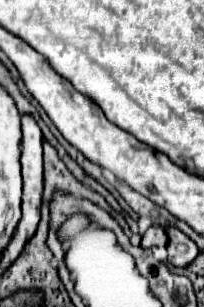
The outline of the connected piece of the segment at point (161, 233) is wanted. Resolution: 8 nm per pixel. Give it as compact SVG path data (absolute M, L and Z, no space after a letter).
M150 226L146 234L142 236L142 248L152 248L152 246L166 246L168 236L162 226Z

